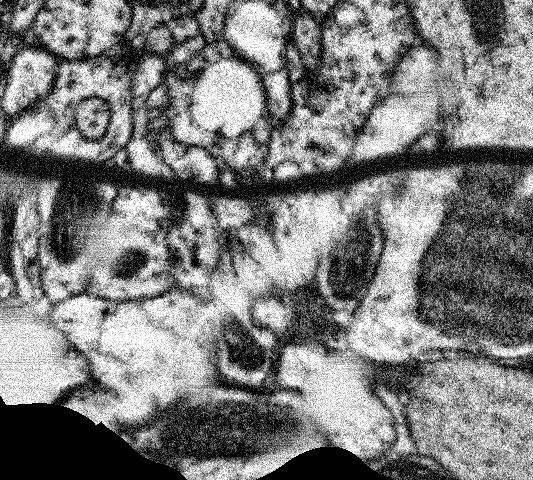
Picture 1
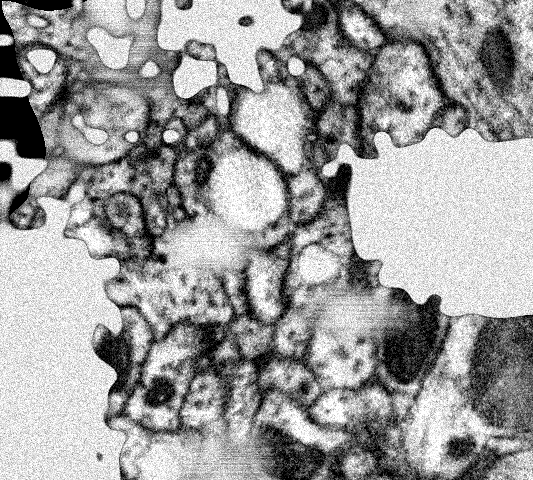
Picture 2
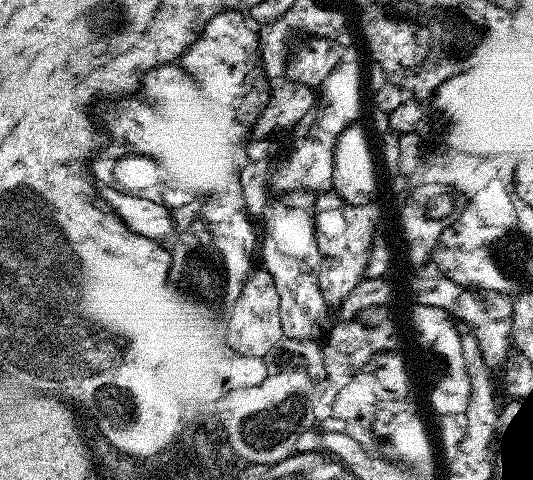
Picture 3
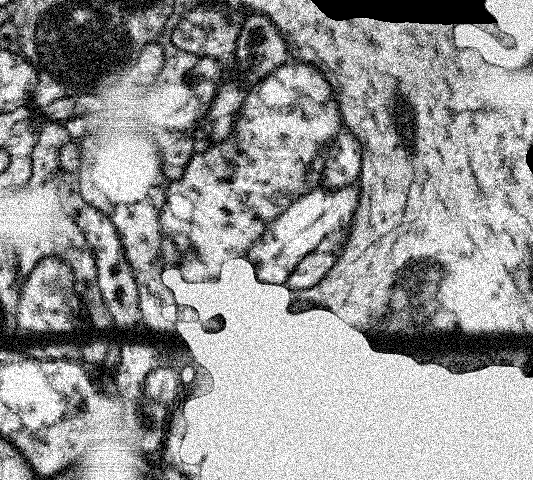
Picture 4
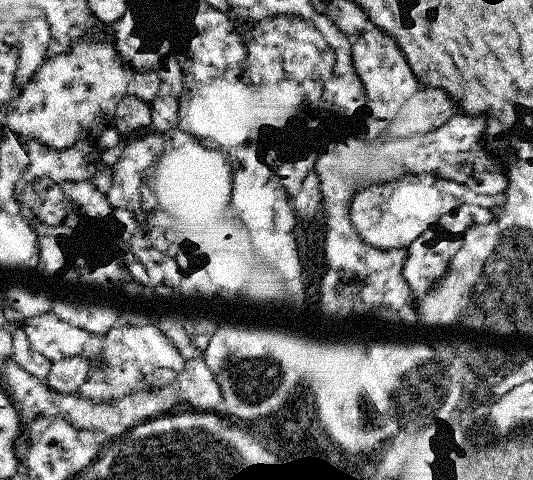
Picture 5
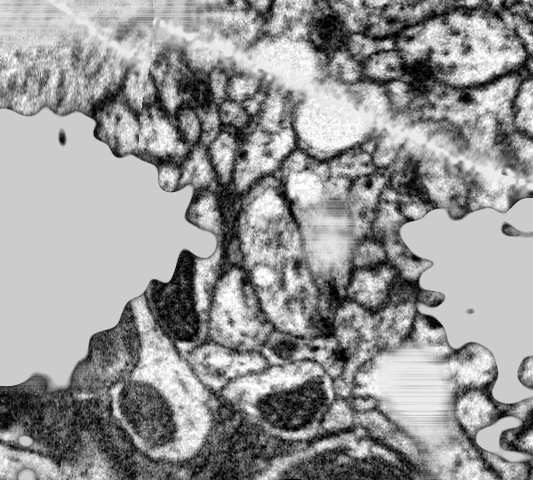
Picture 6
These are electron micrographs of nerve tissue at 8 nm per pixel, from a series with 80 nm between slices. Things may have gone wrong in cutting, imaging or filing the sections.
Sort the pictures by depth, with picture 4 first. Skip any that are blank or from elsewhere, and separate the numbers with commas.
4, 1, 2, 3, 6, 5

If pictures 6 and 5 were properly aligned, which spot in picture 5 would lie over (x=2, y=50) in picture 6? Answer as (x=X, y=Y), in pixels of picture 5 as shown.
(x=532, y=61)

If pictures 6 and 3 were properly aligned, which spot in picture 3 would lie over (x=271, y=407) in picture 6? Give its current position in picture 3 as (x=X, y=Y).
(x=243, y=427)

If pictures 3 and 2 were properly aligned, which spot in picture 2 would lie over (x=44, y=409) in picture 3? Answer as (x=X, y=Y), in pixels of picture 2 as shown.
(x=530, y=462)

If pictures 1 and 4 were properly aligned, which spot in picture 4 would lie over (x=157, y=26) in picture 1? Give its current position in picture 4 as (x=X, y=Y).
(x=66, y=94)

